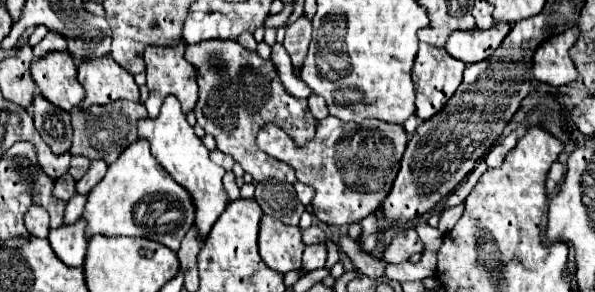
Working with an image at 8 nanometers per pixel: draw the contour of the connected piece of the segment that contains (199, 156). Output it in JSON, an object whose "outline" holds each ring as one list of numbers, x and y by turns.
{"outline":[[174,96,166,98,166,104,162,106,158,118,154,118,154,120,146,118,146,120,138,122,138,134,140,134,140,138,150,142,152,154,156,156,160,166,166,172,170,172,172,180,176,180,178,184,182,184,186,188,186,192,190,192,190,198,194,200,194,208,196,208,194,228,202,242,208,236,214,222,218,220,220,212,228,204,228,194,222,186,222,176,226,170,210,160,210,156,208,156,210,152,206,150,202,140,194,134,192,126,186,122,186,116,180,110,180,104]]}

